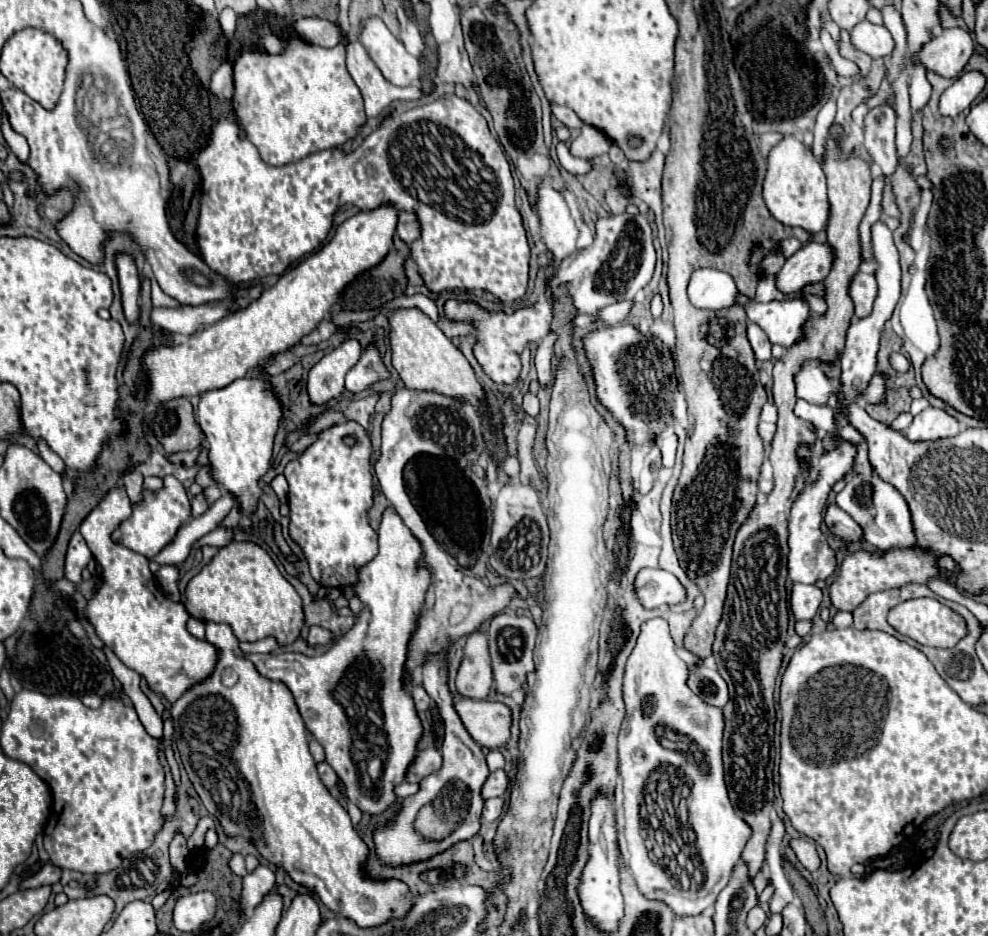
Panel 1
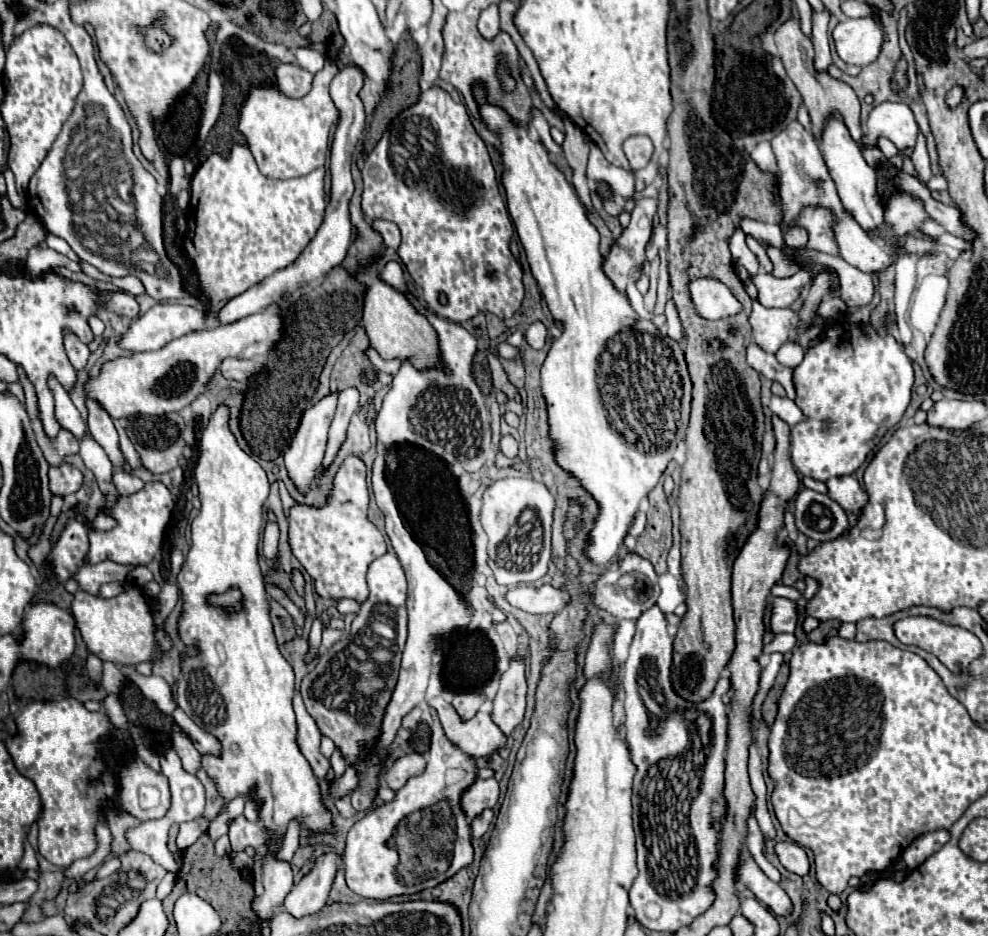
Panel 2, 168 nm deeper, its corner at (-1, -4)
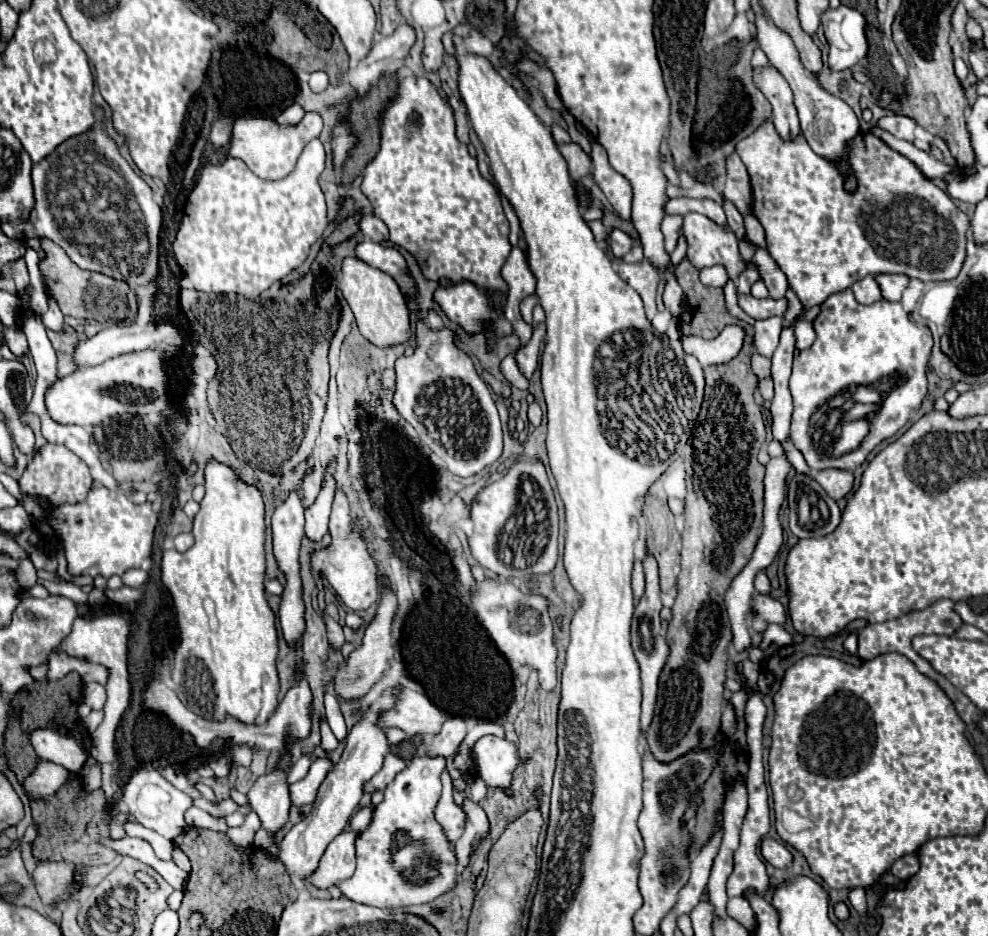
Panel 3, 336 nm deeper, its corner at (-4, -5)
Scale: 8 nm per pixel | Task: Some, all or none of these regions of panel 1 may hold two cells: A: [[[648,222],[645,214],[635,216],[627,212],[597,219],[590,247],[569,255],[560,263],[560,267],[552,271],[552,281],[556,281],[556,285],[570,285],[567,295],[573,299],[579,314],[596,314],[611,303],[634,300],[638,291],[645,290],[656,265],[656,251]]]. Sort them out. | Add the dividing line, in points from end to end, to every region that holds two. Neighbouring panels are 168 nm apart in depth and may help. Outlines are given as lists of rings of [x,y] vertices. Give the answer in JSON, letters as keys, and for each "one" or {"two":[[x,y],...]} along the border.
{"A":"one"}

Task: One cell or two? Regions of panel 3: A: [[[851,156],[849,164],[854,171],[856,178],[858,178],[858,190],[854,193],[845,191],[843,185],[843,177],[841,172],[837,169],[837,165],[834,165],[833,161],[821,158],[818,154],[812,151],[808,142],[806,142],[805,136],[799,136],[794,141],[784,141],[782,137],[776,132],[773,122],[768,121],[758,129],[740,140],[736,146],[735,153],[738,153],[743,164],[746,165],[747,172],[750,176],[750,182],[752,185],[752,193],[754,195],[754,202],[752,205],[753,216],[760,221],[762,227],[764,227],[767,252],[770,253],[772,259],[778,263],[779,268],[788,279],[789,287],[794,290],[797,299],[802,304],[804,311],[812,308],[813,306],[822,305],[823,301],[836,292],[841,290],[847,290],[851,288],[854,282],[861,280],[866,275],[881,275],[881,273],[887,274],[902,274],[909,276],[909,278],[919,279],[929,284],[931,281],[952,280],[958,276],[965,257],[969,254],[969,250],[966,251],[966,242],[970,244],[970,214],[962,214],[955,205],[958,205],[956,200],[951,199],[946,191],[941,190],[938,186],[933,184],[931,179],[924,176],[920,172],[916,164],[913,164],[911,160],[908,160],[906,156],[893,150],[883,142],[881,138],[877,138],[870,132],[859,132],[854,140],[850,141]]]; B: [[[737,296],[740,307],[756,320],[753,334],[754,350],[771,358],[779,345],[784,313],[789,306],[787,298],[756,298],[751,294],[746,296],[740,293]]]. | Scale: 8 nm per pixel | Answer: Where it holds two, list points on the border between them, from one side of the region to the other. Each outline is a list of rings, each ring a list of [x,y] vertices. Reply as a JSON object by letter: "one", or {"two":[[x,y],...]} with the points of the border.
{"A":"one","B":{"two":[[783,317],[771,315],[756,321]]}}

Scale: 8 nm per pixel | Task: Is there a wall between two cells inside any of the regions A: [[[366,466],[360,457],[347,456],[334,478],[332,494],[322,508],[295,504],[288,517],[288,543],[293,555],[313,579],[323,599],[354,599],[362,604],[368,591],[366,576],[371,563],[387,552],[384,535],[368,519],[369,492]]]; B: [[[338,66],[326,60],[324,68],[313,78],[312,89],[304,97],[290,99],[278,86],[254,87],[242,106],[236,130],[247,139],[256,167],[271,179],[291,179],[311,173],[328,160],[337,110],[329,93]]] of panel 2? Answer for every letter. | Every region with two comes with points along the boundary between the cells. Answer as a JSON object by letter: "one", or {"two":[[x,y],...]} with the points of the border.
{"A":"one","B":"one"}

